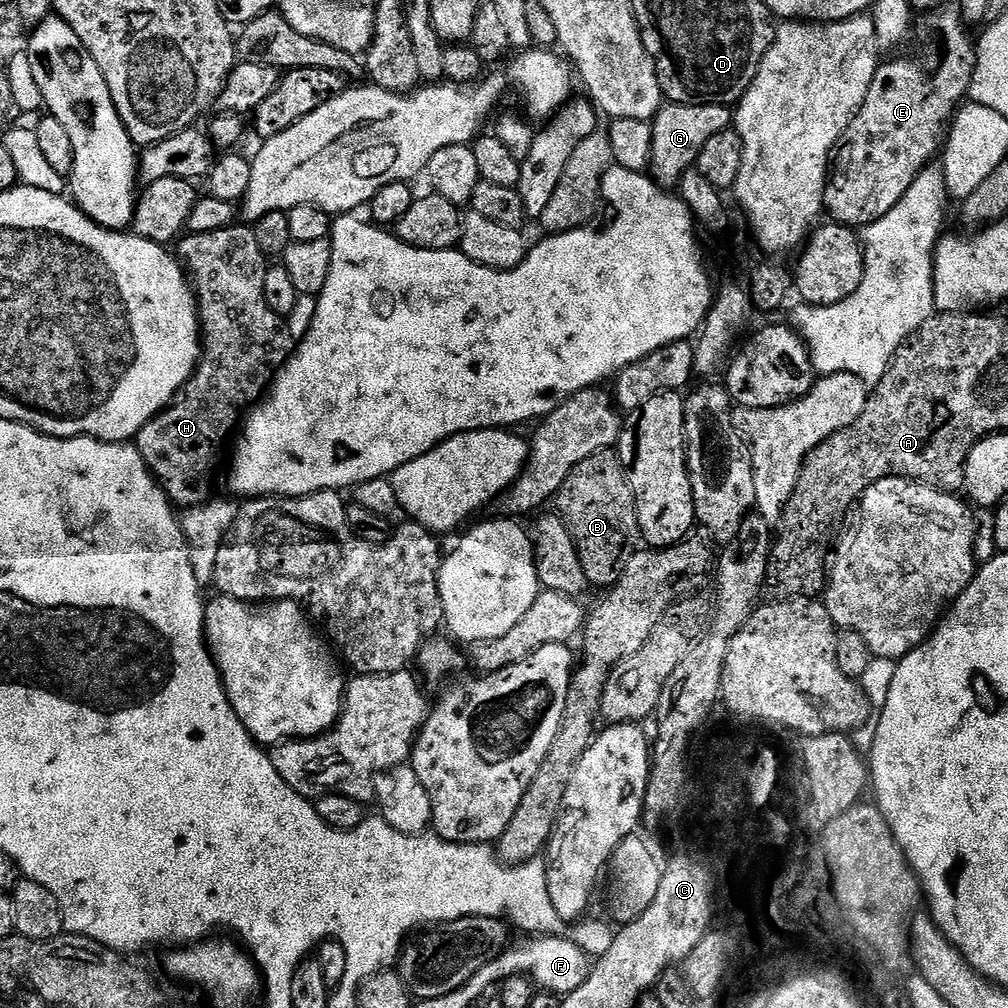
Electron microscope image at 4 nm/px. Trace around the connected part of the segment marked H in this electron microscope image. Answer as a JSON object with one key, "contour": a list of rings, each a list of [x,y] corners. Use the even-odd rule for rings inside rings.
{"contour":[[[240,227],[214,230],[208,236],[188,234],[179,241],[178,256],[190,273],[196,293],[202,333],[202,359],[172,403],[153,420],[146,422],[146,426],[142,426],[134,438],[144,465],[162,485],[169,501],[181,509],[196,508],[209,499],[208,484],[200,479],[211,470],[216,451],[223,446],[224,439],[232,431],[237,431],[245,413],[267,393],[277,372],[294,351],[294,337],[290,334],[285,317],[274,314],[274,310],[266,306],[262,285],[266,279],[266,270],[270,267],[269,261],[259,248],[253,229]]]}

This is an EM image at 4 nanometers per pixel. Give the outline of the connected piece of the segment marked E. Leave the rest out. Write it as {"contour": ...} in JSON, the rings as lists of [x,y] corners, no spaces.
{"contour":[[[944,6],[921,20],[916,40],[932,48],[921,56],[900,56],[877,67],[864,105],[848,123],[830,161],[824,212],[847,228],[862,230],[902,202],[920,171],[933,161],[932,155],[941,151],[954,113],[968,95],[977,45],[964,17],[955,7]]]}

